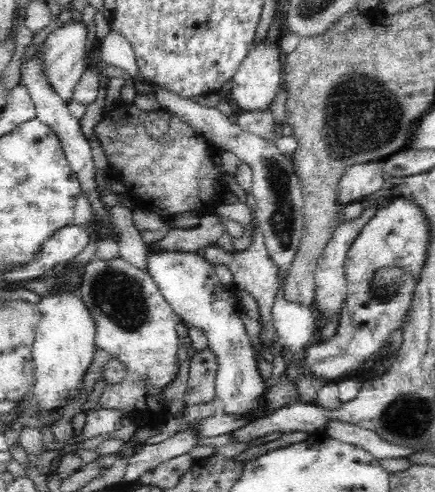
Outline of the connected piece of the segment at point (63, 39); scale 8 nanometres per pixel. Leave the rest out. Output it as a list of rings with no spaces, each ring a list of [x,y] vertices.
[[[70,20],[65,25],[57,27],[49,33],[40,48],[39,61],[41,61],[45,83],[58,95],[66,105],[73,99],[76,84],[80,81],[86,68],[85,41],[88,39],[88,29],[83,21]]]

